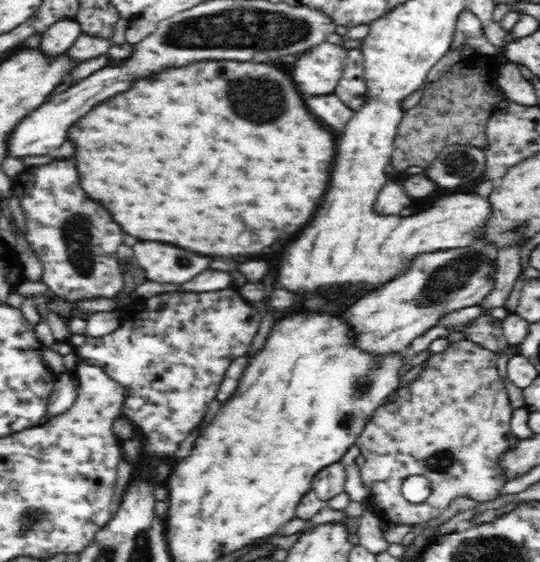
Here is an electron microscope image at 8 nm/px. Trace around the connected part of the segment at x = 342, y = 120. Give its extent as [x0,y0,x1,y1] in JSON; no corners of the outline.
[307,95,355,129]

